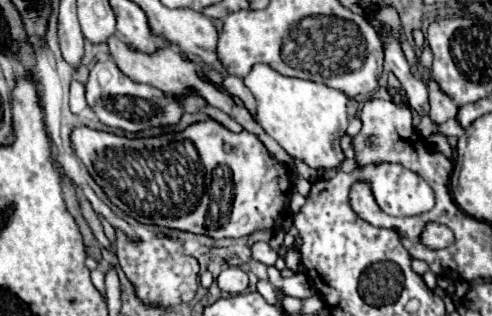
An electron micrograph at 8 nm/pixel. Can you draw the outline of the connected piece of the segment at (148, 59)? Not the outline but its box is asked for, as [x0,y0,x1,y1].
[108,34,290,164]

